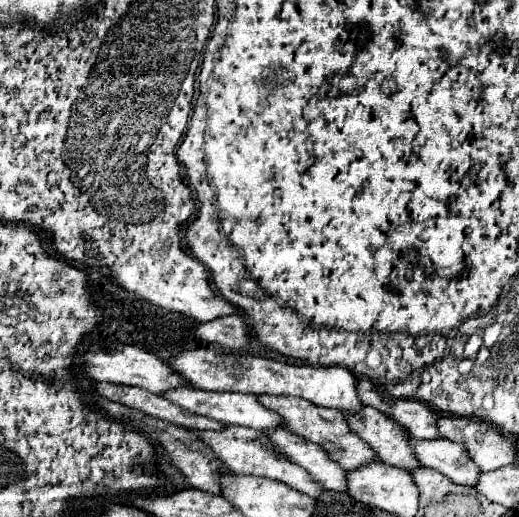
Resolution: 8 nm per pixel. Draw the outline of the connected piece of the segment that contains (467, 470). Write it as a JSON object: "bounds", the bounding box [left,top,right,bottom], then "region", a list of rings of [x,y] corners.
{"bounds":[411,439,481,485],"region":[[[411,439],[411,443],[423,467],[431,467],[443,473],[453,483],[477,485],[481,469],[469,459],[465,447],[461,447],[459,443],[449,443],[447,439],[435,439],[435,441]]]}

